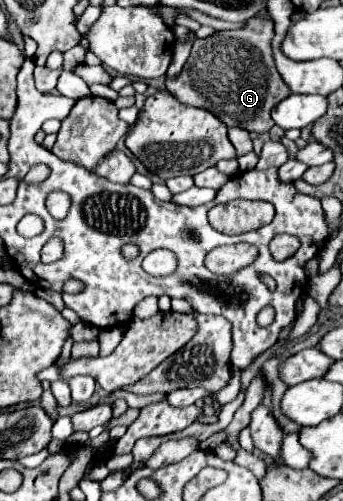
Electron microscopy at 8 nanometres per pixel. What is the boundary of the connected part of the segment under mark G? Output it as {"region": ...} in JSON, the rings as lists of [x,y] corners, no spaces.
{"region":[[[260,16],[250,18],[244,28],[216,32],[214,36],[204,38],[204,40],[196,38],[192,44],[192,54],[182,68],[182,74],[176,80],[166,80],[166,88],[180,102],[212,112],[226,126],[240,126],[240,128],[244,128],[248,132],[256,132],[256,134],[268,132],[274,126],[274,122],[270,118],[272,108],[280,100],[284,100],[286,96],[292,94],[276,70],[272,50],[270,50],[270,40],[272,40],[272,20],[260,18]]]}

